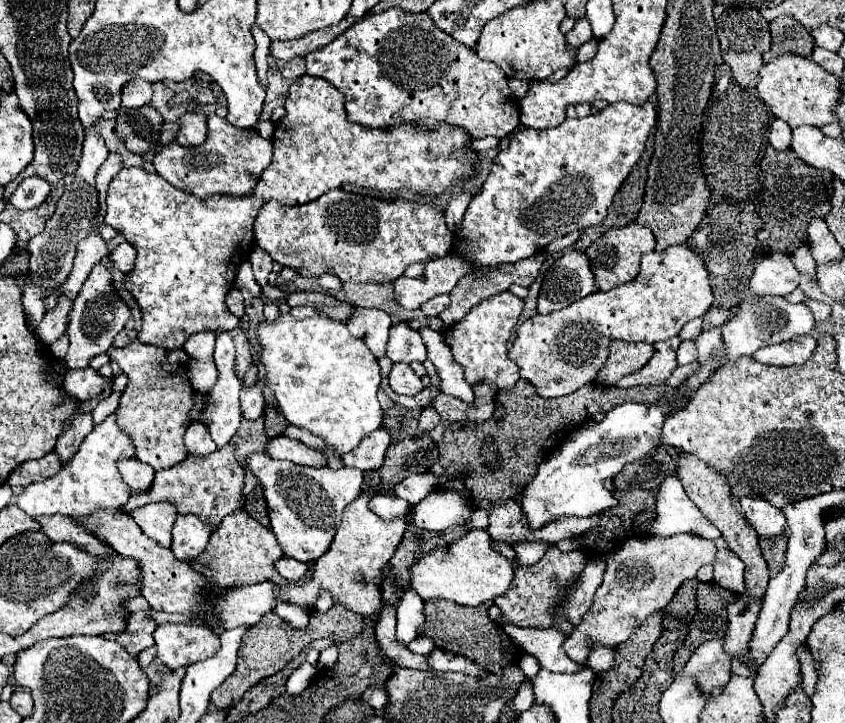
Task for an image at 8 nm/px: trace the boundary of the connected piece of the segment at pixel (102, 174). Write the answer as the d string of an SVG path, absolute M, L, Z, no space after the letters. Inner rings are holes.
M110 154L106 158L106 162L102 164L102 168L98 170L98 176L96 176L96 188L100 192L100 216L104 218L106 214L106 190L108 190L108 184L110 180L116 176L116 172L122 168L122 160L118 154Z

